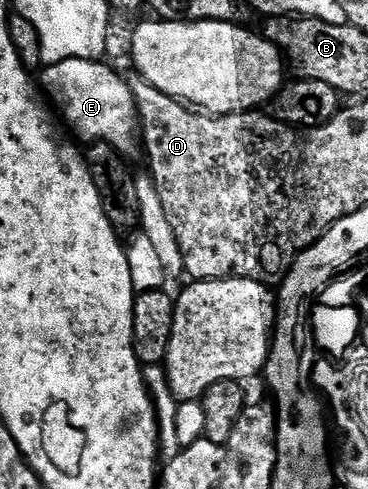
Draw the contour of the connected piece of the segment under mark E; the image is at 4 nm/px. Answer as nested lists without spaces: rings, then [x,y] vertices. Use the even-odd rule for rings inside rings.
[[[96,59],[51,63],[40,72],[39,83],[55,107],[57,102],[56,110],[74,136],[82,135],[86,144],[106,143],[129,157],[139,147],[138,96],[133,95],[132,89],[107,64]]]

